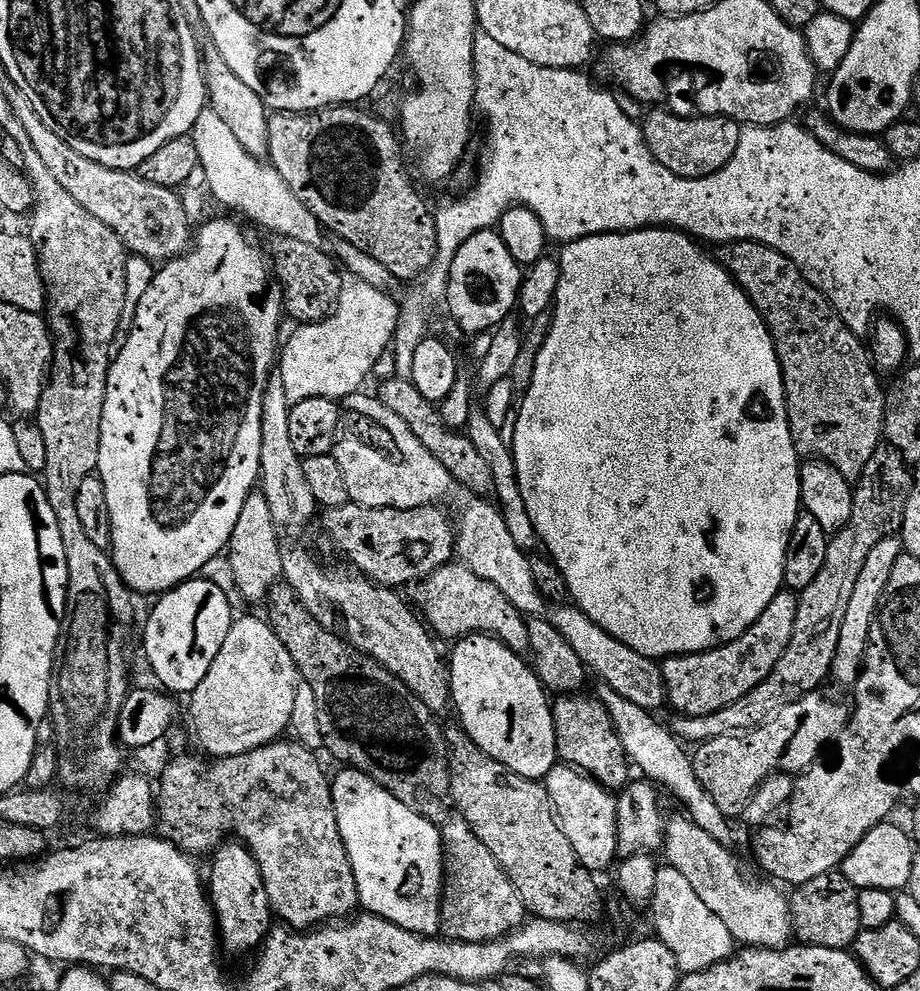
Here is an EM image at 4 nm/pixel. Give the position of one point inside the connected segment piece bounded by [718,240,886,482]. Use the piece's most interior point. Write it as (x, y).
(836, 406)

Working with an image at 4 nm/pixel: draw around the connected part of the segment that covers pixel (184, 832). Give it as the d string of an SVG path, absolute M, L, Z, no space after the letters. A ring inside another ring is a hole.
M273 742L261 748L250 750L246 754L216 758L211 762L207 759L204 759L205 761L195 760L192 756L184 756L181 760L174 761L161 774L160 784L158 780L158 832L163 839L168 840L183 852L187 852L193 858L200 858L203 852L208 852L207 854L215 853L216 849L229 838L235 838L237 841L247 844L248 849L254 854L254 858L262 870L262 882L266 882L266 894L270 894L273 917L293 930L312 930L317 926L324 926L329 922L340 922L351 917L360 908L360 895L354 878L354 870L350 866L350 858L346 854L344 839L338 830L338 818L332 801L332 786L329 773L324 773L323 766L316 761L318 756L315 751L304 747L299 742L284 743Z

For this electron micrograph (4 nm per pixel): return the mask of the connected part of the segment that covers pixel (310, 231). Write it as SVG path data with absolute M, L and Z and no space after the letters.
M211 110L204 111L190 133L194 146L198 146L200 172L212 191L212 196L224 208L229 208L237 217L245 216L268 232L276 232L277 237L289 236L294 242L306 242L306 246L324 248L326 229L306 210L304 203L286 186L282 174L259 156L251 156L238 142L236 135Z

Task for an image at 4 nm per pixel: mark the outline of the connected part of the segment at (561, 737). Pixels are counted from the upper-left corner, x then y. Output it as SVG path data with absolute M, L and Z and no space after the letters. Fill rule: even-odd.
M564 694L557 700L560 701L552 704L552 717L559 763L585 772L606 789L627 788L630 783L630 761L603 702L592 694Z

